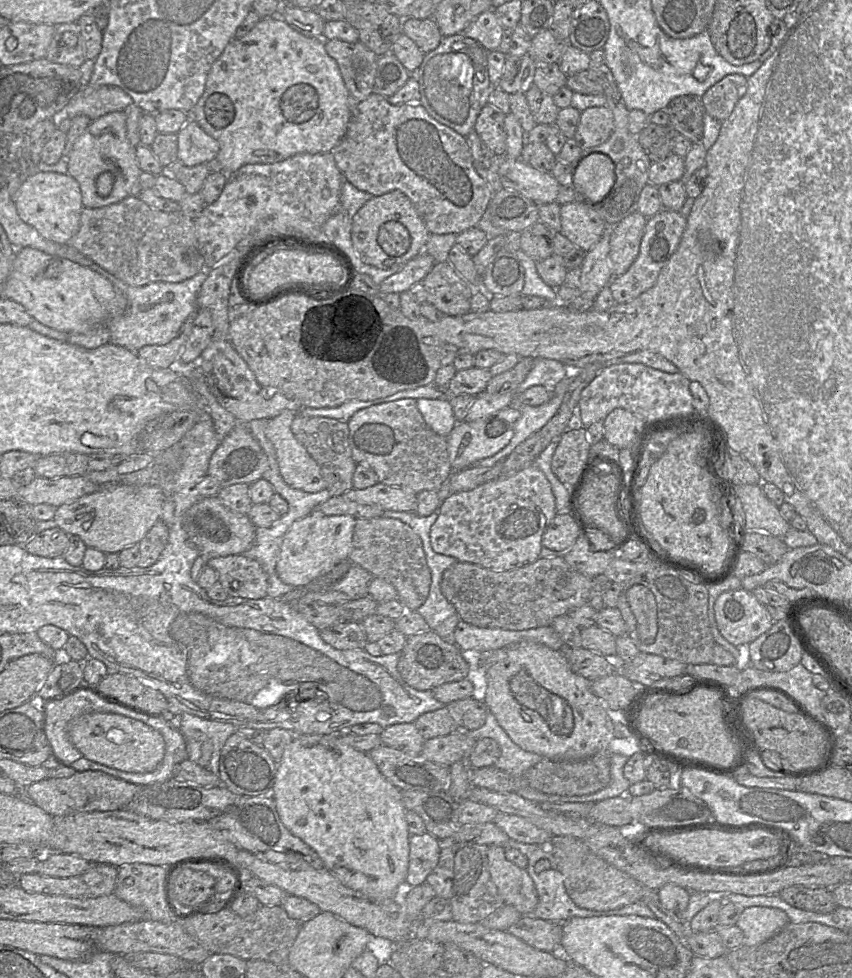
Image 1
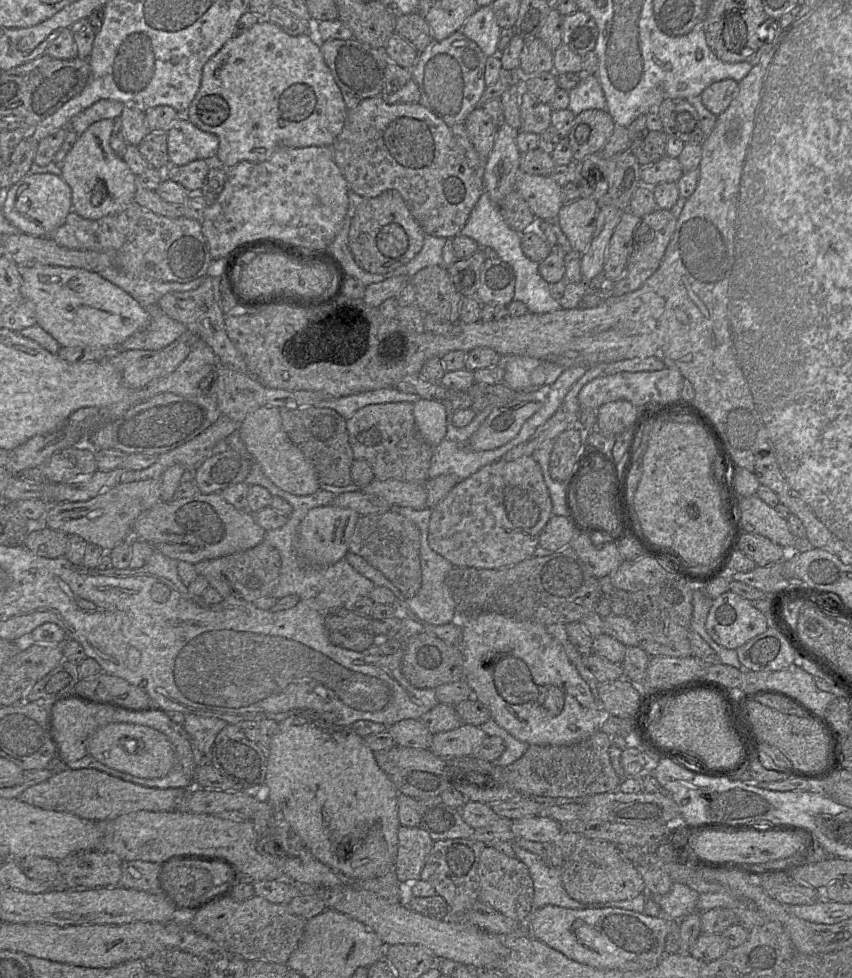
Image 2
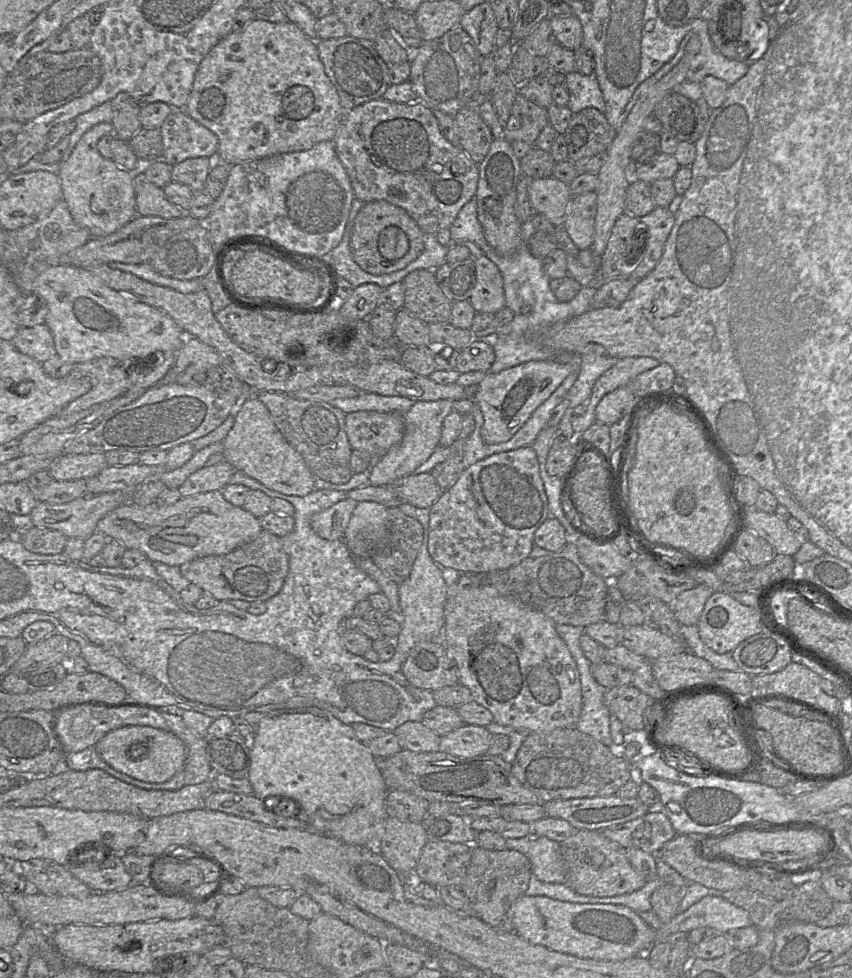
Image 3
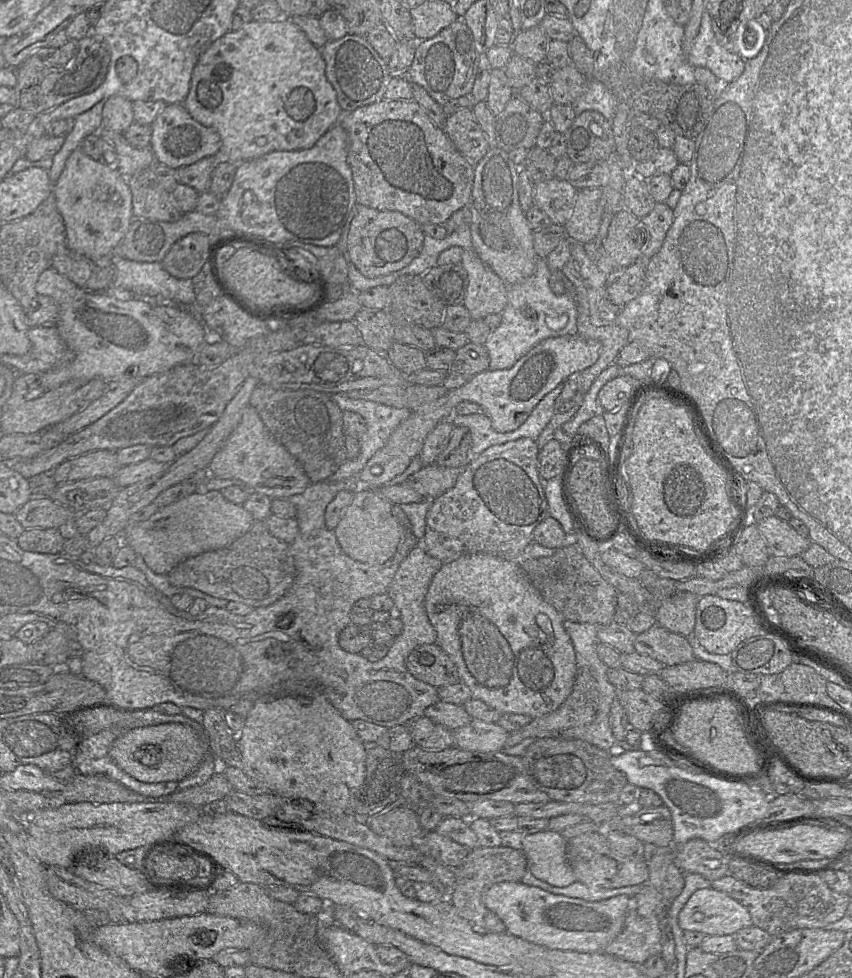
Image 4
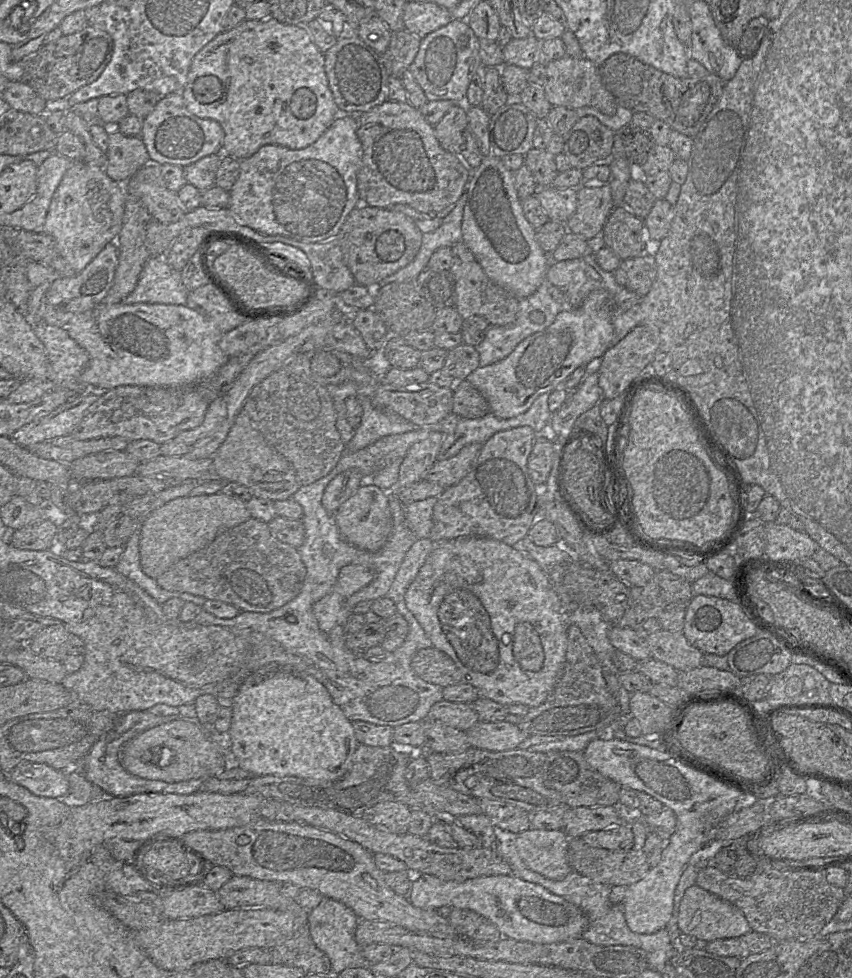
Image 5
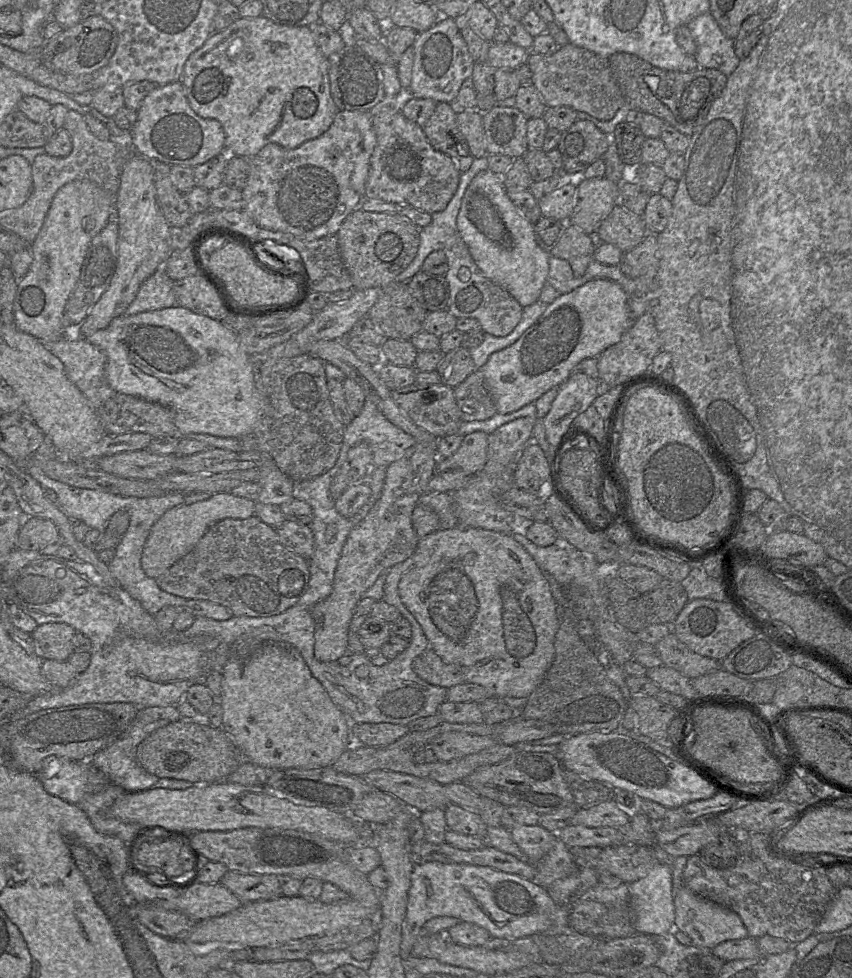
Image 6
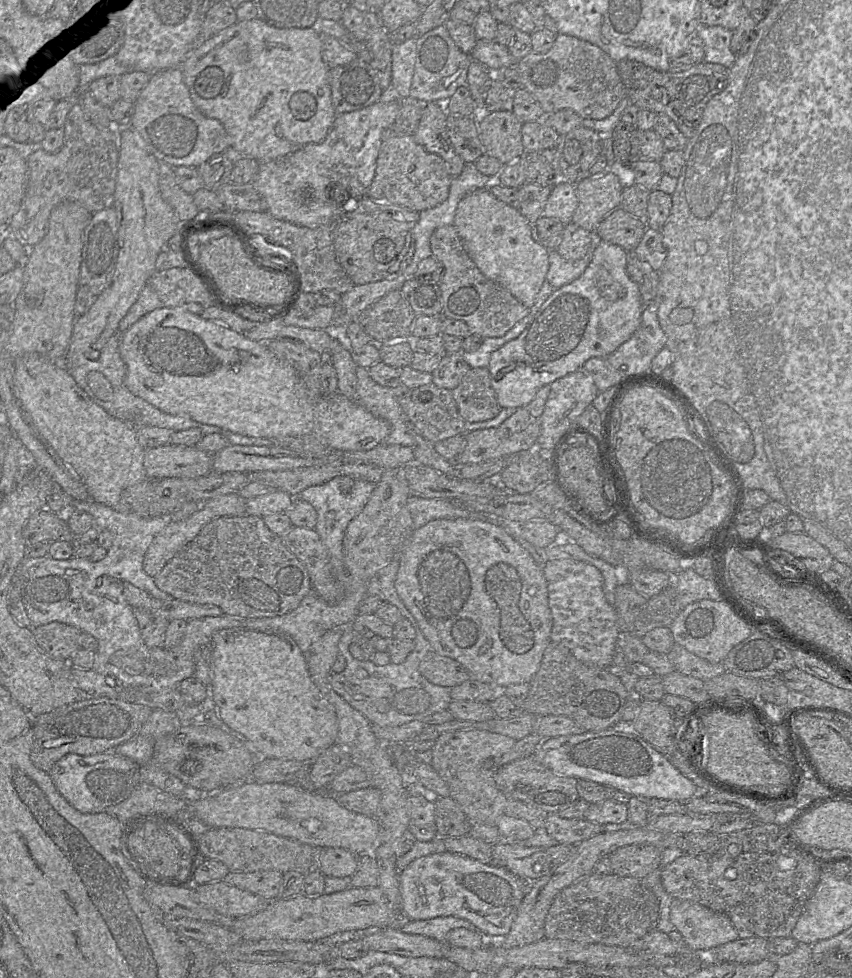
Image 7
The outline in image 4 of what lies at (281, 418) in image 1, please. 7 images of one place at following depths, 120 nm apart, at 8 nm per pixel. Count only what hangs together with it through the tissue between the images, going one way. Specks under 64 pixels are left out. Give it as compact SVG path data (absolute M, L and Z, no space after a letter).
M250 405L244 409L237 427L209 463L206 473L209 477L239 480L252 492L271 499L302 494L312 483L301 463L272 436Z

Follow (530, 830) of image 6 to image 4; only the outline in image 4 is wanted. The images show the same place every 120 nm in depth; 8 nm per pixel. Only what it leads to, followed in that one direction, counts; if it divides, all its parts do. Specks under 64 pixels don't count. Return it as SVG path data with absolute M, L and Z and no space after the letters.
M551 830L527 834L522 841L522 851L528 870L536 878L557 887L576 881L567 860L566 842L560 834Z

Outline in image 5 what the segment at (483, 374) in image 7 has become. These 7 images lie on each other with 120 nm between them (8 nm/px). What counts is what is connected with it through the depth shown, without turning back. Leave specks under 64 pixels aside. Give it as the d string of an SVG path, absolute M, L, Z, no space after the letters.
M467 380L457 381L453 391L452 412L460 418L482 418L490 412L487 400Z

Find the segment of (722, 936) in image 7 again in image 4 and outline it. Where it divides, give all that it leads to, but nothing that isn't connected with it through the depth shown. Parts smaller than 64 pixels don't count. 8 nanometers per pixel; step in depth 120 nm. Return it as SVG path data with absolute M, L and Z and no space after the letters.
M711 887L691 895L679 913L678 923L683 931L697 931L707 936L732 935L753 925L743 905Z

